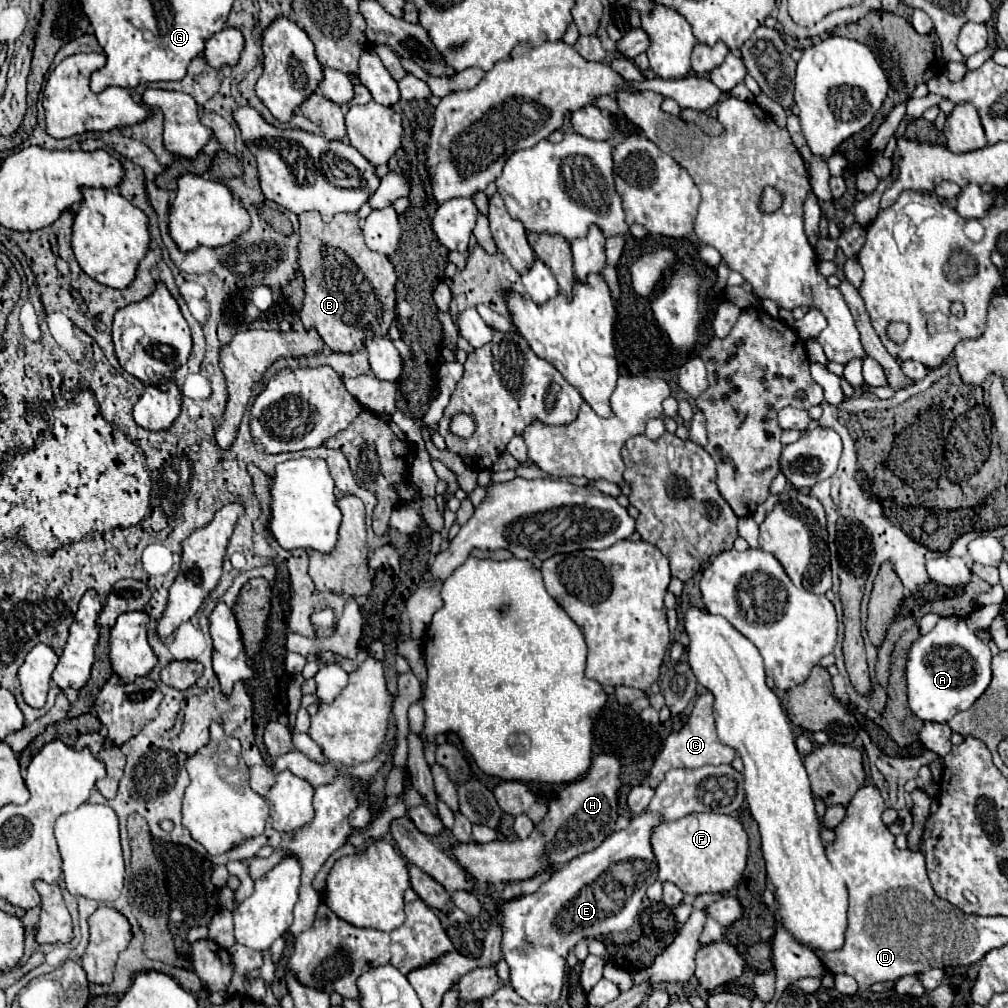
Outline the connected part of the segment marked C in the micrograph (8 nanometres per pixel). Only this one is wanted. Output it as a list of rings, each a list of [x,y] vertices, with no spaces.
[[[711,692],[701,694],[693,706],[693,712],[691,712],[691,718],[687,720],[687,724],[677,734],[671,734],[665,740],[661,754],[655,760],[655,764],[647,776],[647,782],[653,788],[659,786],[659,782],[663,780],[663,774],[667,774],[667,770],[673,770],[673,768],[701,768],[701,766],[719,766],[719,764],[731,764],[733,762],[735,750],[717,740],[715,720],[713,720],[713,700],[715,698]]]

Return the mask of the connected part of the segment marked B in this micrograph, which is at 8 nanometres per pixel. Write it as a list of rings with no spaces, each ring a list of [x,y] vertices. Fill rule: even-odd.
[[[316,210],[298,215],[299,233],[299,272],[305,276],[305,300],[301,322],[307,330],[317,330],[329,350],[349,354],[363,348],[363,340],[375,336],[387,336],[395,322],[395,270],[385,254],[373,252],[363,242],[363,232],[359,228],[357,214],[337,214],[329,224],[321,220]]]

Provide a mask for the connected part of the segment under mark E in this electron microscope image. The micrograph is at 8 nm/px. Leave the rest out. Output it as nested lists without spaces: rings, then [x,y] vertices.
[[[655,812],[633,816],[629,828],[613,832],[599,848],[573,858],[537,892],[497,906],[495,918],[505,930],[503,958],[511,966],[511,986],[521,998],[531,1004],[555,1004],[563,987],[567,952],[581,938],[599,938],[635,924],[645,890],[657,880],[651,832],[661,820],[663,816]]]

